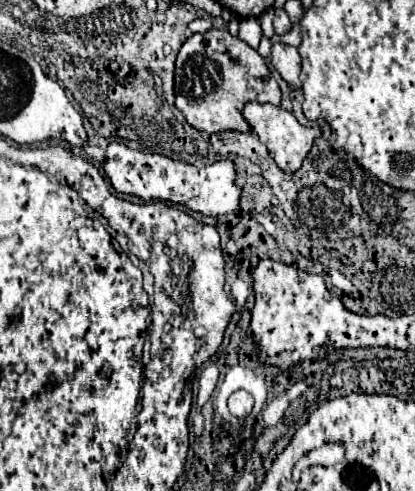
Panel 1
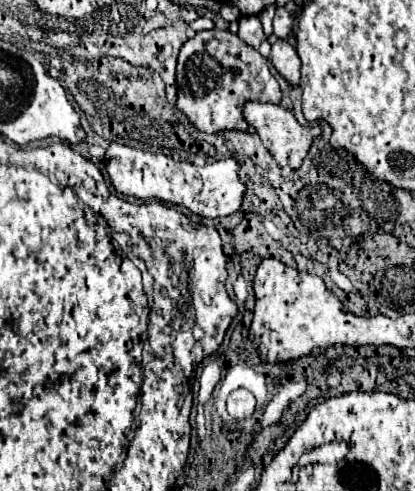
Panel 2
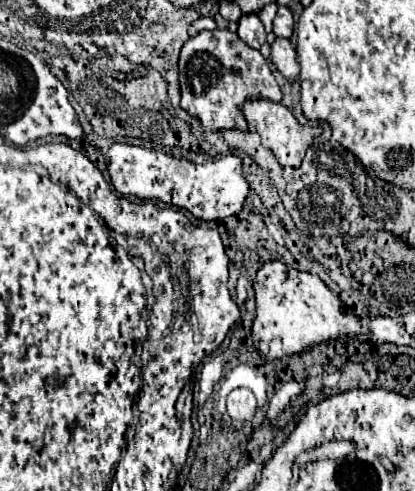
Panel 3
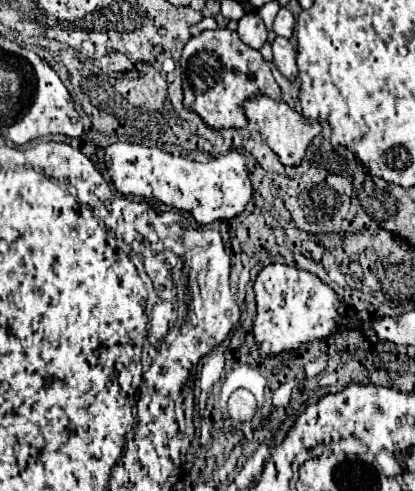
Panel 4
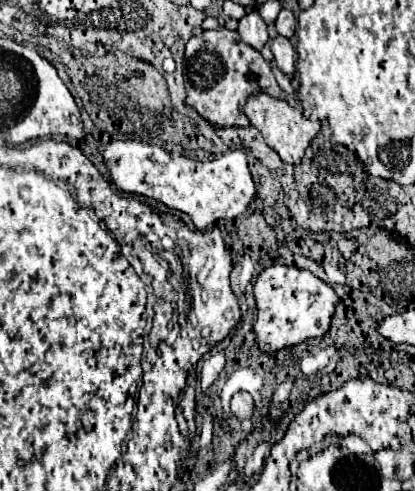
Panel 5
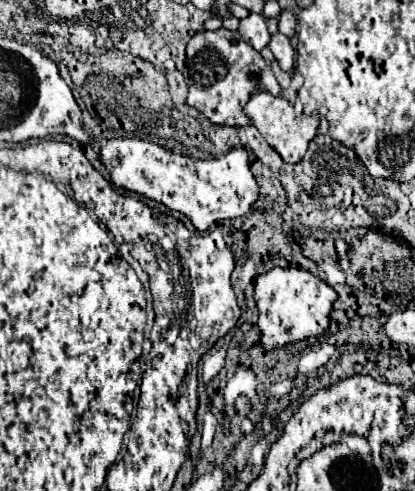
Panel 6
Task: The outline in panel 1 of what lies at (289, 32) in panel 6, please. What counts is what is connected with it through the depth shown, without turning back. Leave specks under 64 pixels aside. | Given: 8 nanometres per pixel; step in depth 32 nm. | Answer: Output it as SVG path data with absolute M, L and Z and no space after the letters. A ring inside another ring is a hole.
M278 8L276 10L276 16L274 16L274 32L278 36L284 36L284 34L290 32L290 28L292 28L292 22L290 22L286 10L284 8Z

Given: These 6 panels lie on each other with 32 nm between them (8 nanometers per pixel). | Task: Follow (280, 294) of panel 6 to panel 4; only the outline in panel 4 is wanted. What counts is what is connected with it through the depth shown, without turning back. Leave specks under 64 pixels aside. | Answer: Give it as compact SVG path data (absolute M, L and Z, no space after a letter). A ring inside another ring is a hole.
M286 264L266 266L254 282L254 294L256 294L256 300L258 300L258 316L254 320L254 336L256 336L256 344L260 348L260 354L276 356L282 350L296 350L300 344L306 344L310 340L328 338L334 332L336 322L340 318L337 312L340 302L332 288L326 286L318 276L314 276L306 270L286 266Z

